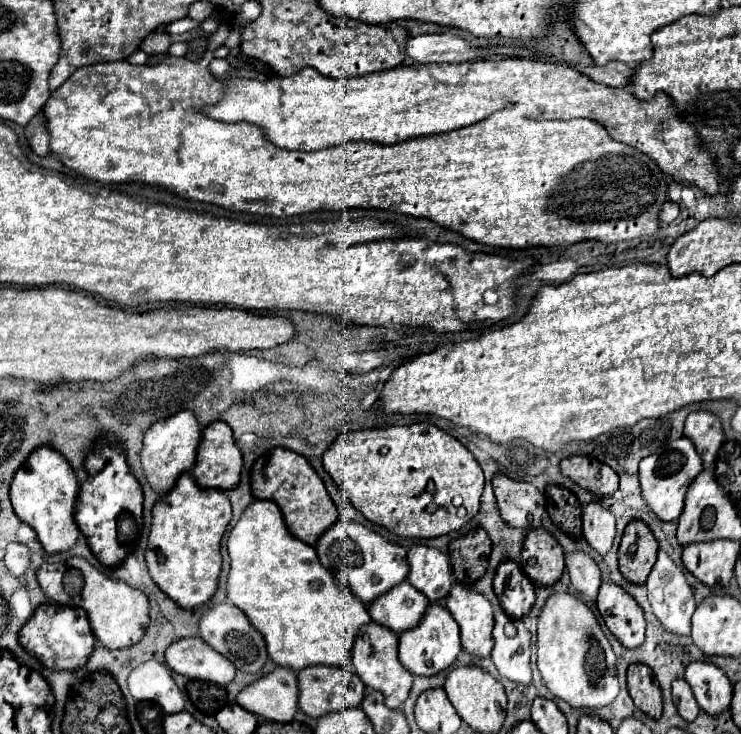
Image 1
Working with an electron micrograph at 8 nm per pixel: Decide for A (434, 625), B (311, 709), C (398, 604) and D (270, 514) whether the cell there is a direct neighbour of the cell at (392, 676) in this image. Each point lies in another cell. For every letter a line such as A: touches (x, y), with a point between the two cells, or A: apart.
A: touches (399, 659)
B: touches (360, 679)
C: touches (385, 625)
D: touches (358, 632)

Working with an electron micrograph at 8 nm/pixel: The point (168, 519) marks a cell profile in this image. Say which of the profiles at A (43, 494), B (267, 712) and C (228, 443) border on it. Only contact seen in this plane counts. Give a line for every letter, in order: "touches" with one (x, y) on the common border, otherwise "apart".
A: apart
B: apart
C: touches (205, 487)

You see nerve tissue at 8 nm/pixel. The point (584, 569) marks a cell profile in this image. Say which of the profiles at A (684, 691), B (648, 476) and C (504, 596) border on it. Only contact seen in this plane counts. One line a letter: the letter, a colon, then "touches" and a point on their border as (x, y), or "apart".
A: apart
B: apart
C: apart

